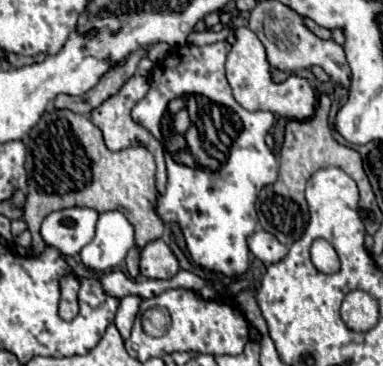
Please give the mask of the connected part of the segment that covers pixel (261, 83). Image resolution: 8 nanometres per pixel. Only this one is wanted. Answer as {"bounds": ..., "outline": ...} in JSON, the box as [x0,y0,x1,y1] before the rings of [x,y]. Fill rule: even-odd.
{"bounds":[226,26,316,120],"outline":[[[240,26],[236,30],[236,42],[232,44],[232,50],[226,60],[226,78],[232,86],[236,102],[246,110],[270,110],[274,114],[296,118],[296,120],[306,120],[314,114],[314,106],[316,106],[314,88],[304,78],[292,74],[288,76],[286,82],[274,84],[264,46],[256,38],[256,34],[252,34],[252,30],[248,30],[246,26]]]}

